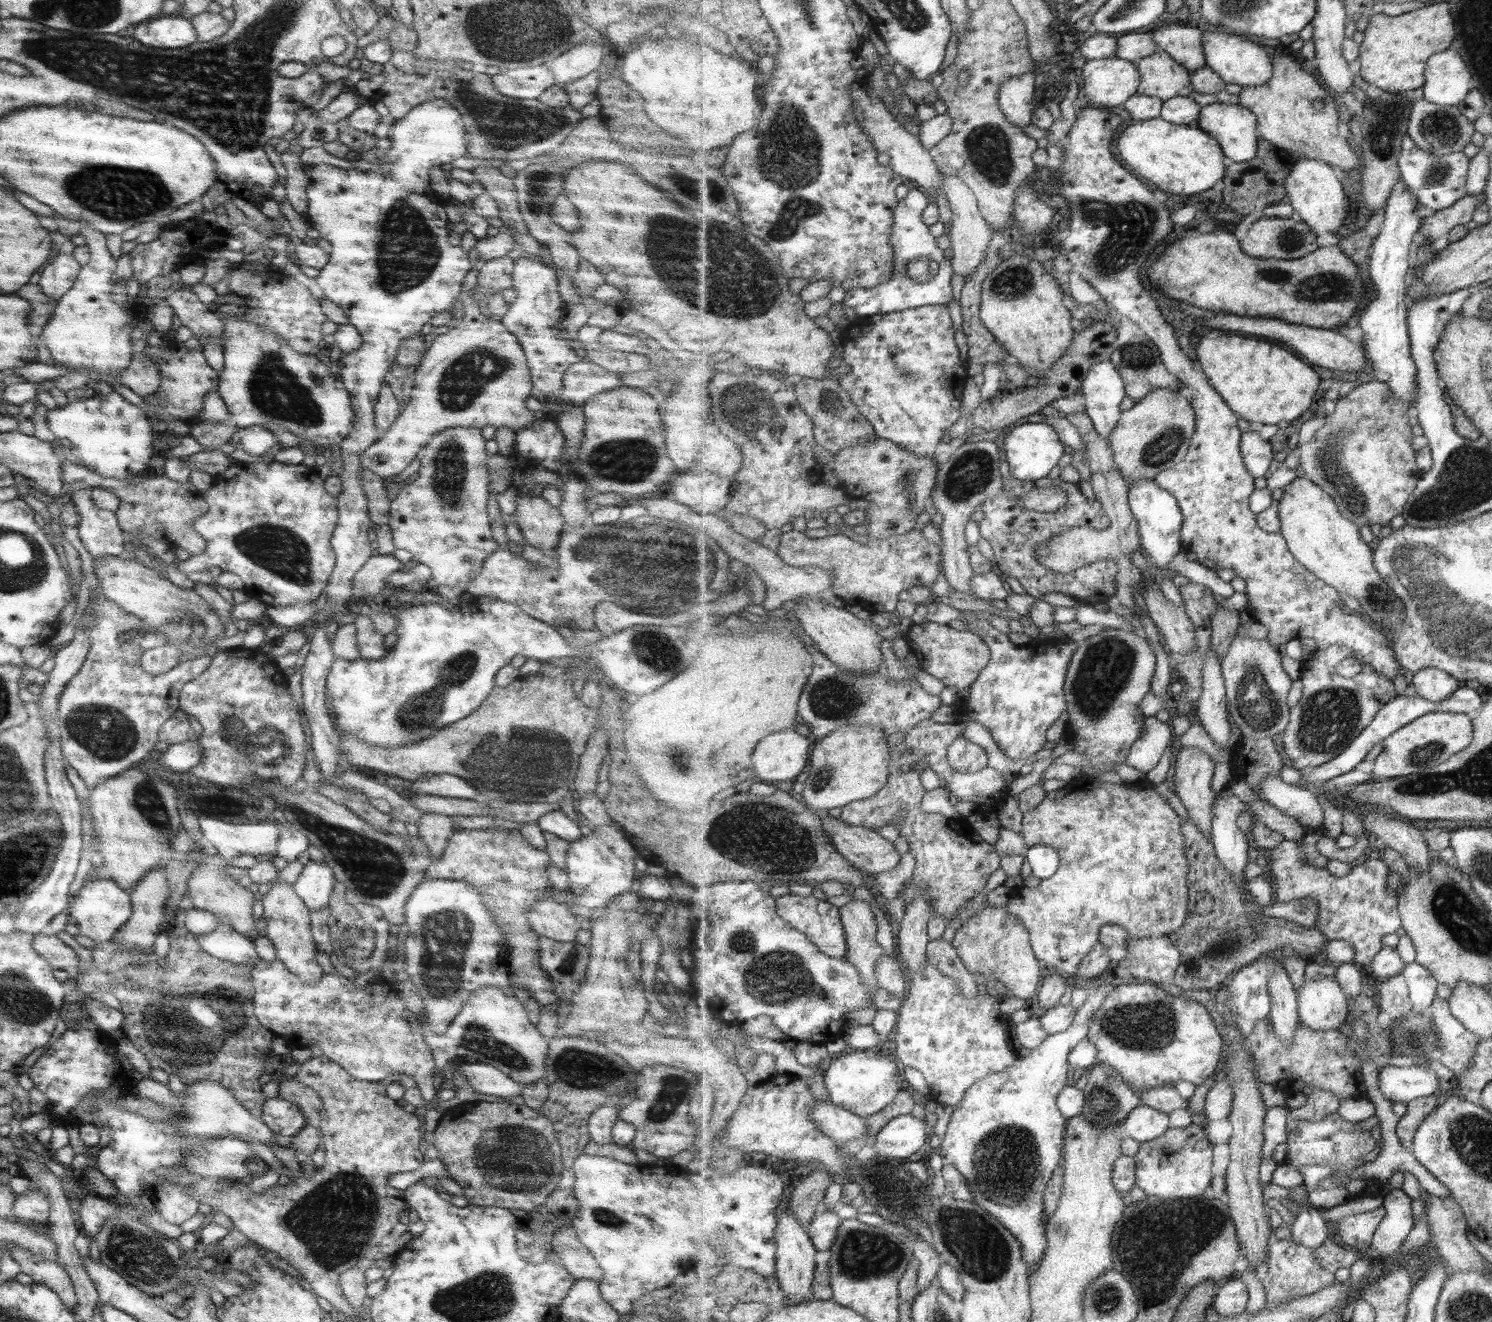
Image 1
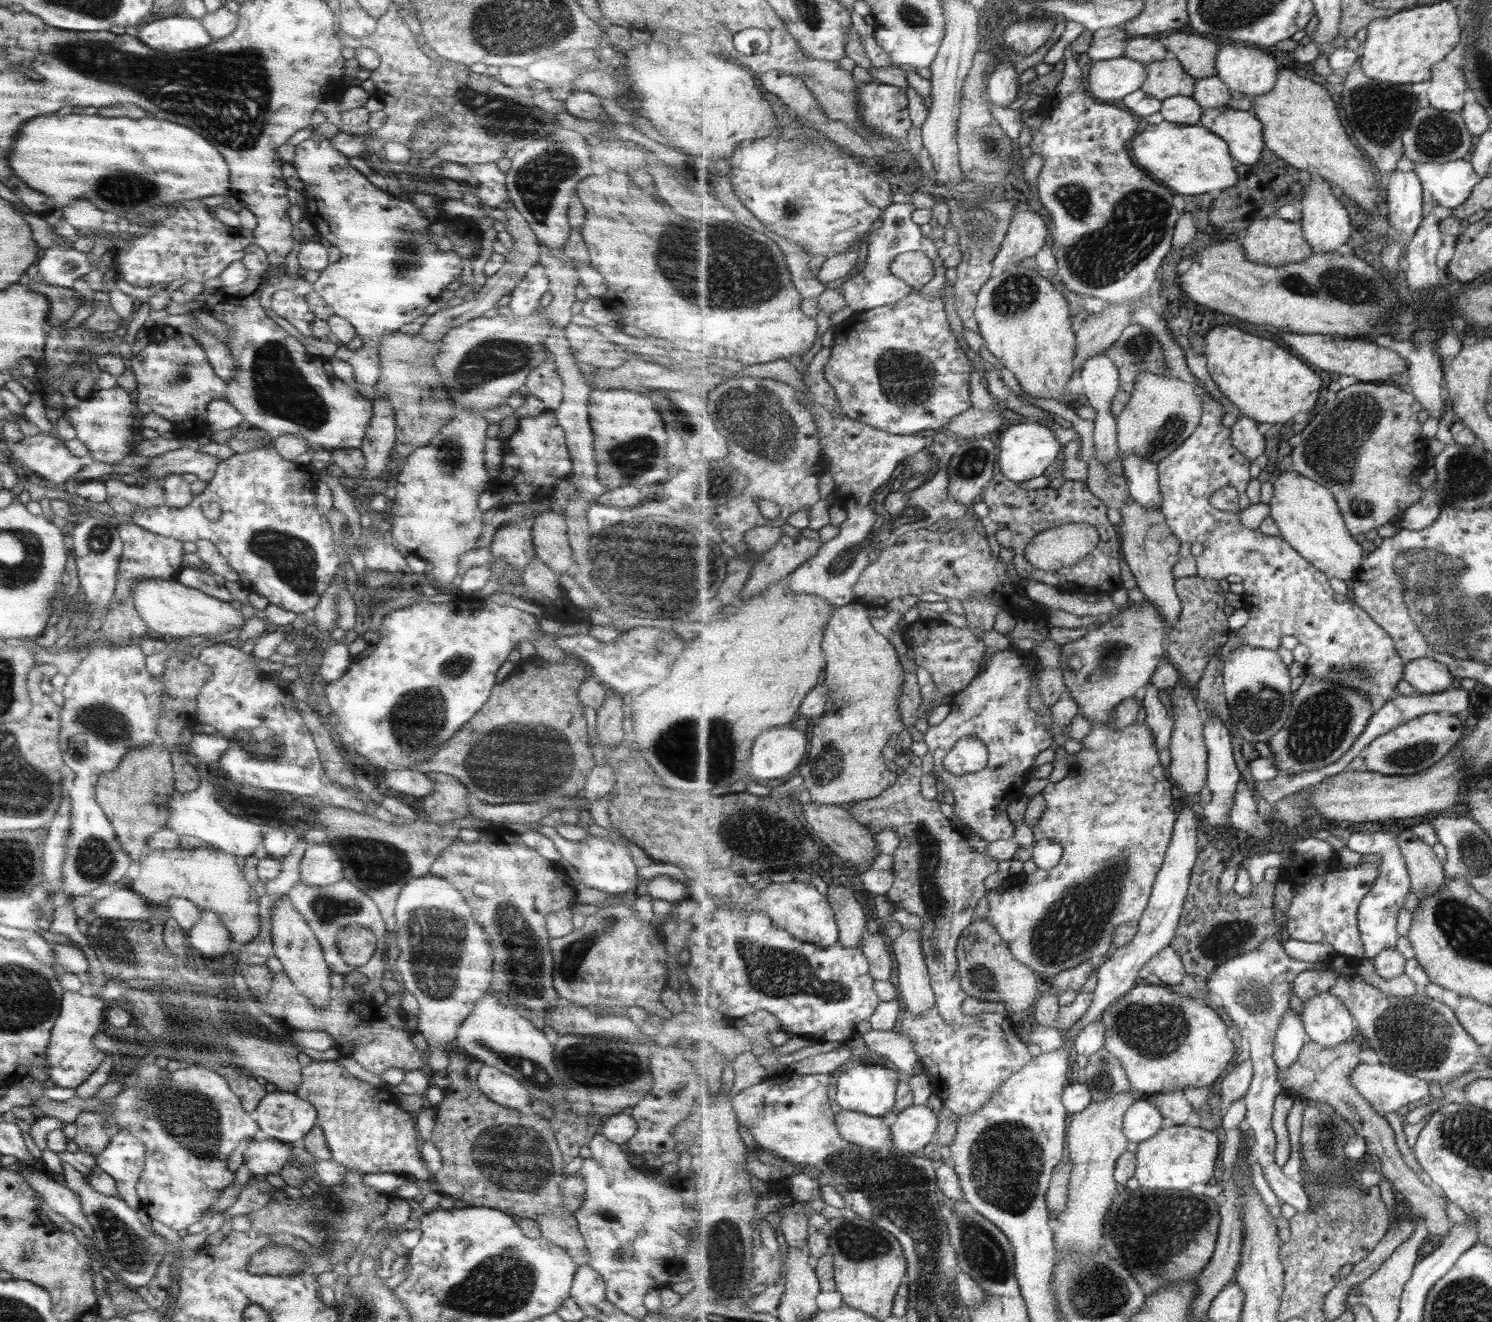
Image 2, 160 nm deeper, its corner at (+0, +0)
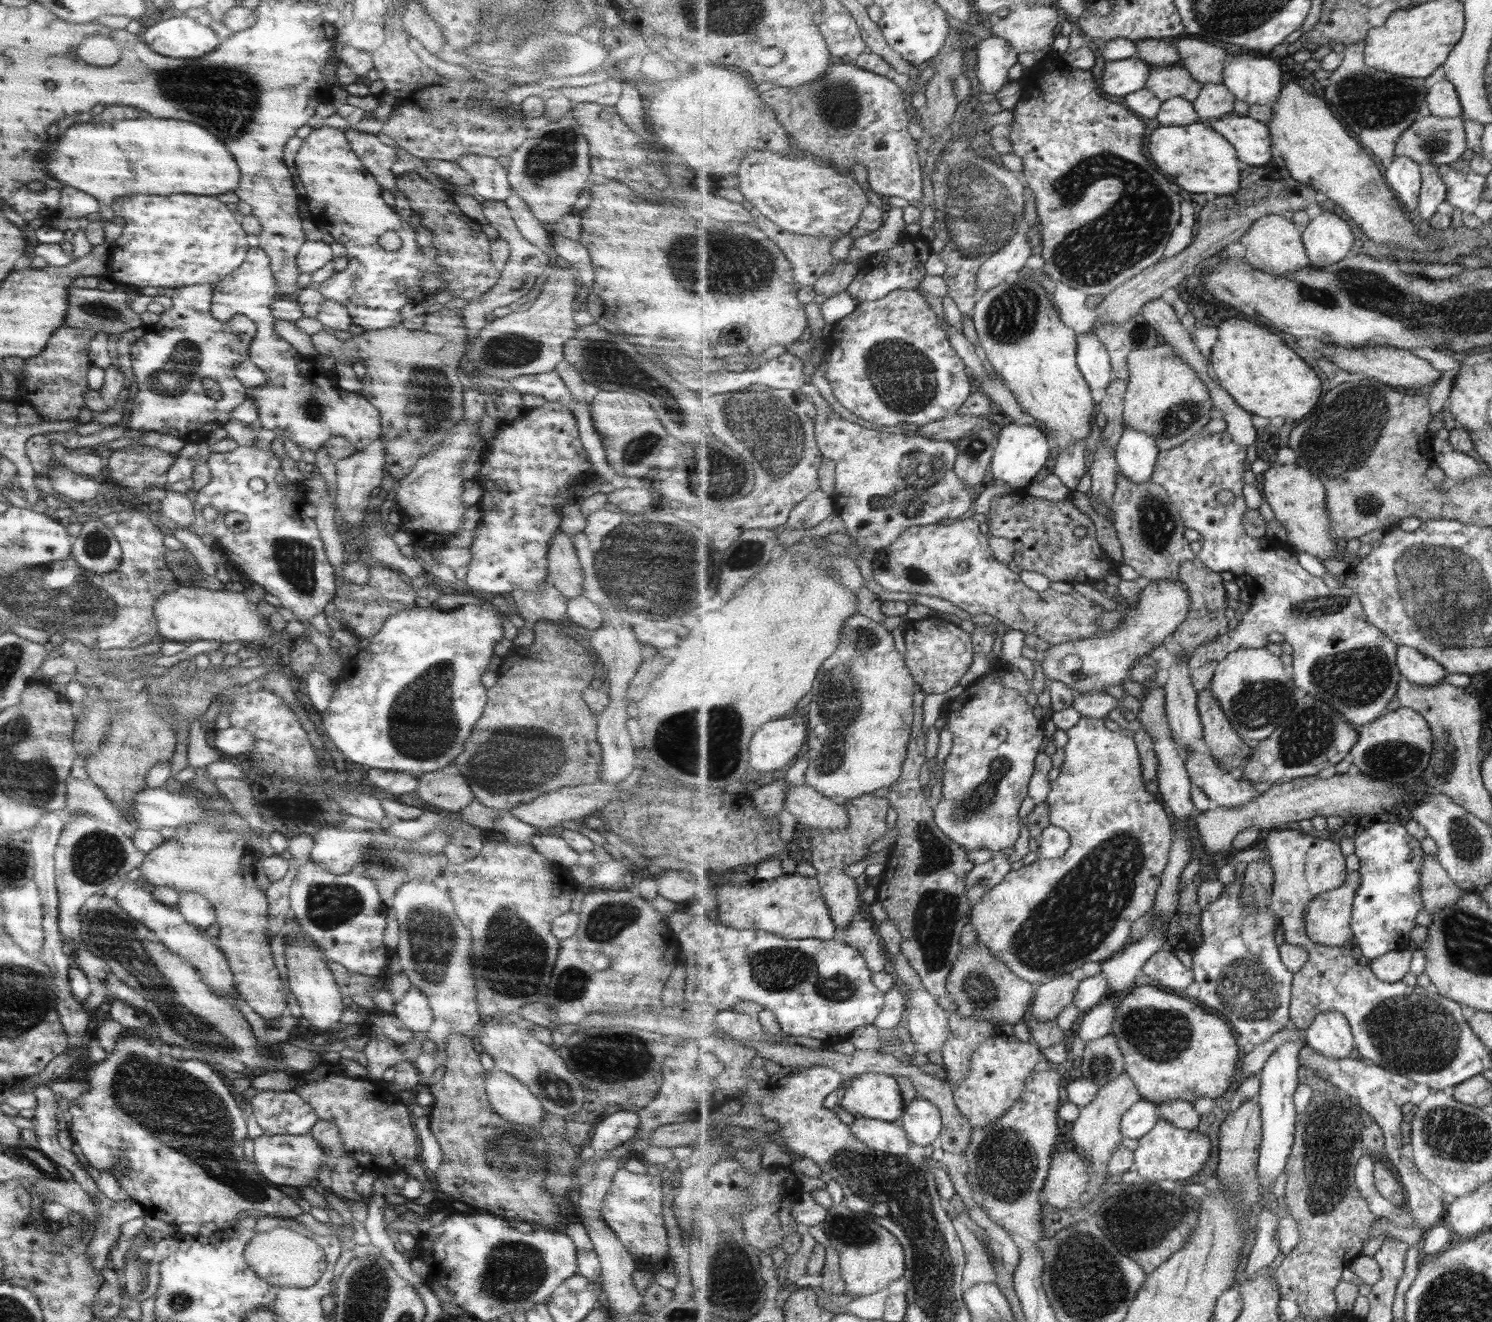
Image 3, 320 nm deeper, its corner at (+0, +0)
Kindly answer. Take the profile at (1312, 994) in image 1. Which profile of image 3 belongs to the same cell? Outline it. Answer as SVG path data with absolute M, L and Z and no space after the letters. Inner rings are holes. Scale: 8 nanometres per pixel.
M1339 1011L1319 1014L1305 1033L1305 1044L1332 1059L1349 1058L1357 1047L1350 1023Z

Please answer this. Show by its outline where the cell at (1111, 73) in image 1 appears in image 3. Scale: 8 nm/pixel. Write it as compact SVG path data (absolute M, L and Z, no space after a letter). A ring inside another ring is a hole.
M1135 58L1127 61L1107 61L1100 86L1103 92L1111 97L1126 97L1146 87L1153 67Z

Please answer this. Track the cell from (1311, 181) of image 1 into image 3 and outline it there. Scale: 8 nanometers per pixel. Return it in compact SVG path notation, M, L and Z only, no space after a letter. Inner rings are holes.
M1321 211L1307 228L1303 228L1302 241L1310 255L1310 264L1331 266L1353 254L1353 228L1332 211Z

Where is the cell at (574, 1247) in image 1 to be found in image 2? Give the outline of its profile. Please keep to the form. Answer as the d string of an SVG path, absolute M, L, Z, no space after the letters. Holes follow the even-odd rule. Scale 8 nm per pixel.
M448 1049L448 1065L444 1068L447 1079L447 1086L442 1089L444 1093L443 1099L436 1104L436 1111L434 1112L434 1124L431 1130L430 1141L433 1146L437 1148L441 1157L441 1168L435 1172L435 1175L431 1176L432 1188L436 1189L439 1193L443 1193L450 1196L452 1199L462 1200L467 1204L467 1207L491 1207L495 1210L501 1210L505 1214L509 1214L511 1218L529 1218L535 1222L538 1226L540 1236L545 1240L548 1240L551 1244L559 1246L570 1254L571 1260L574 1262L575 1266L585 1265L588 1261L587 1251L584 1245L584 1240L577 1230L576 1220L573 1215L564 1207L564 1202L560 1193L560 1182L562 1181L562 1168L565 1163L562 1161L562 1156L560 1155L559 1149L557 1148L553 1131L550 1129L547 1119L543 1119L540 1115L537 1115L530 1111L517 1111L509 1110L505 1106L499 1106L494 1102L491 1102L484 1094L481 1094L480 1090L477 1090L476 1083L470 1083L467 1080L467 1075L465 1074L465 1067L468 1061L465 1060L465 1056L459 1054L457 1051Z

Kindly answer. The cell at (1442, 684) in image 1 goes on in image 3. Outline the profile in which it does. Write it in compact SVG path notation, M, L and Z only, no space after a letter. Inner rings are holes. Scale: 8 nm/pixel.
M1398 646L1397 659L1402 676L1417 686L1435 686L1446 680L1445 667L1415 647Z

